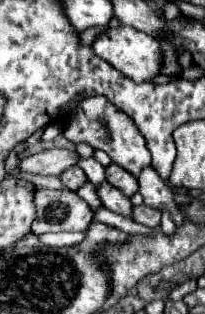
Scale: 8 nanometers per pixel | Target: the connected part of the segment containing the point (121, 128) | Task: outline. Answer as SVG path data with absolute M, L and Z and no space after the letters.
M89 97L81 101L73 117L67 121L63 135L73 143L87 143L93 149L105 151L113 163L127 169L133 177L139 177L139 173L151 165L151 153L145 147L145 137L139 133L135 123L105 97Z

